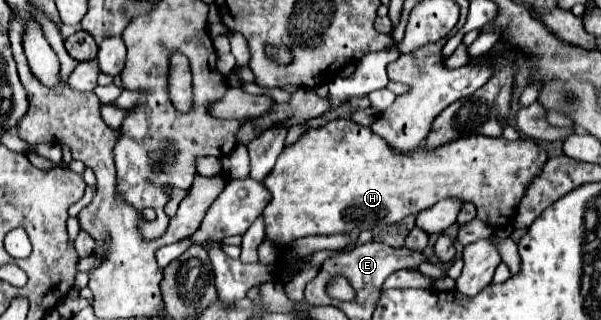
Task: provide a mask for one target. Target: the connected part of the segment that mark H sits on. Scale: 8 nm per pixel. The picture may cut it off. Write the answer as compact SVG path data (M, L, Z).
M336 119L322 127L310 129L294 145L286 147L280 153L272 173L264 179L264 185L272 193L272 201L262 213L266 223L266 239L274 245L288 245L294 239L308 235L352 235L354 231L380 231L388 225L400 223L408 215L418 215L422 209L428 209L444 197L472 201L478 209L478 217L488 227L502 229L512 223L528 181L540 173L546 159L546 153L532 139L508 141L504 137L492 139L484 135L460 137L436 149L420 145L412 153L398 153L382 137L372 133L370 127Z

